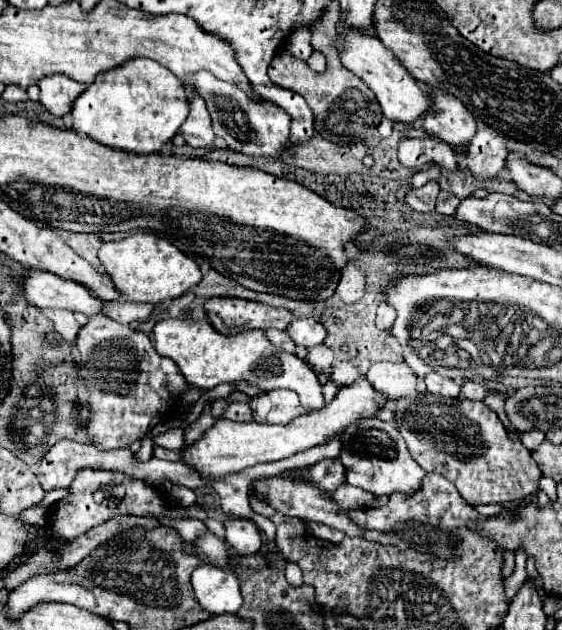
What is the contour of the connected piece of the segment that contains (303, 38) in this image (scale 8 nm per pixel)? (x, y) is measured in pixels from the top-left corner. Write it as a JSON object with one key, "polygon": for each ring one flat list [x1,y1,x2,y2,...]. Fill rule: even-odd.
{"polygon":[[309,29,293,31,293,35,287,41,287,51,305,61,313,53,313,47,311,47,311,31]]}

